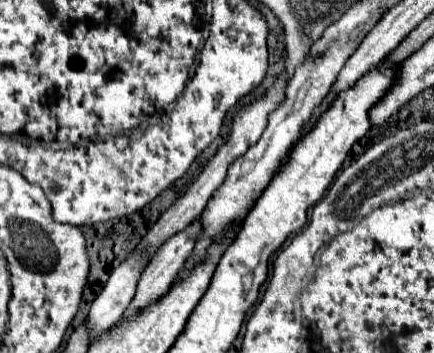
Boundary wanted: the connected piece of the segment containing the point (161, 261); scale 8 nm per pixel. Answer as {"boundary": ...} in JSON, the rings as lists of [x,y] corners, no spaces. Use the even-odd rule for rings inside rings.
{"boundary":[[[198,216],[184,230],[176,232],[172,238],[168,238],[158,248],[158,252],[152,256],[148,268],[144,270],[138,290],[136,290],[136,298],[132,300],[132,304],[128,306],[124,316],[146,306],[148,302],[158,300],[168,290],[168,286],[174,282],[178,272],[184,268],[186,260],[190,258],[200,234],[202,234],[202,216]]]}

